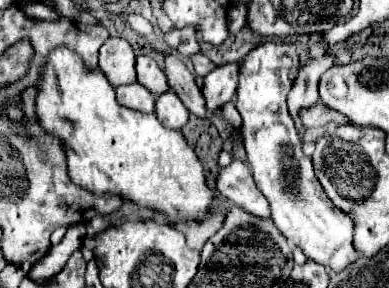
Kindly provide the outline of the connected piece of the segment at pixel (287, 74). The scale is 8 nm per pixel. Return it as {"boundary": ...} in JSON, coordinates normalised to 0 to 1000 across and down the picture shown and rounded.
{"boundary":[[[679,146],[627,194],[617,215],[617,292],[607,313],[607,375],[622,403],[622,472],[638,563],[668,667],[699,722],[710,792],[781,868],[781,882],[817,910],[843,917],[853,938],[879,938],[920,896],[905,854],[905,764],[859,722],[828,660],[802,556],[776,528],[776,479],[756,438],[738,368],[751,278],[766,250],[766,160]]]}

